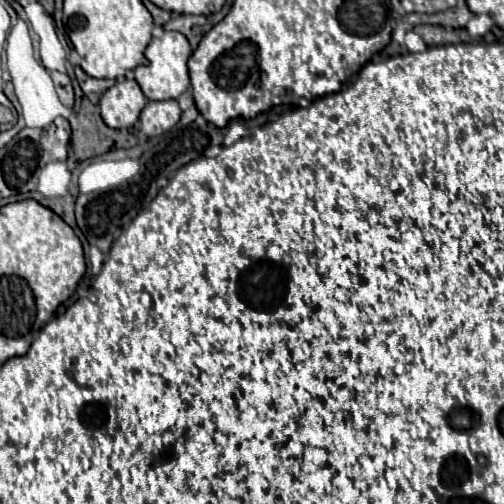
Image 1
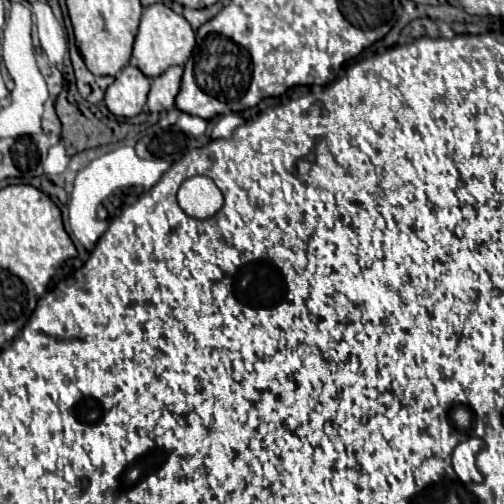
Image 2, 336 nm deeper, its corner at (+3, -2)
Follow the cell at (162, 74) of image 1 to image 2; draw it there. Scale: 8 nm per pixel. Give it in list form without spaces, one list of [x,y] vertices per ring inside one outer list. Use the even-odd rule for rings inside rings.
[[[155,3],[143,9],[139,33],[133,45],[133,59],[135,59],[135,65],[147,77],[153,79],[173,65],[185,65],[193,47],[195,47],[195,31],[191,29],[191,25],[185,21],[183,15],[177,15],[173,9],[169,9],[163,3]]]

